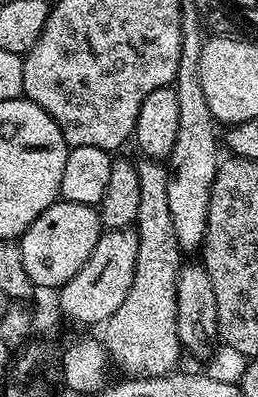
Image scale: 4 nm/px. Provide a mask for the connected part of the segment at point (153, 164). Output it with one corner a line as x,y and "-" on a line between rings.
140,159
135,162
138,171
138,215
134,226
138,235
138,255
134,263
134,283
126,291
126,299
118,306
118,311
103,322
102,344
113,366
120,365
121,374
132,379
147,379
165,376
177,368
182,354
178,339
178,274
182,264
182,254
178,238
174,235
174,222
170,216
170,202
166,195
168,170
159,160

